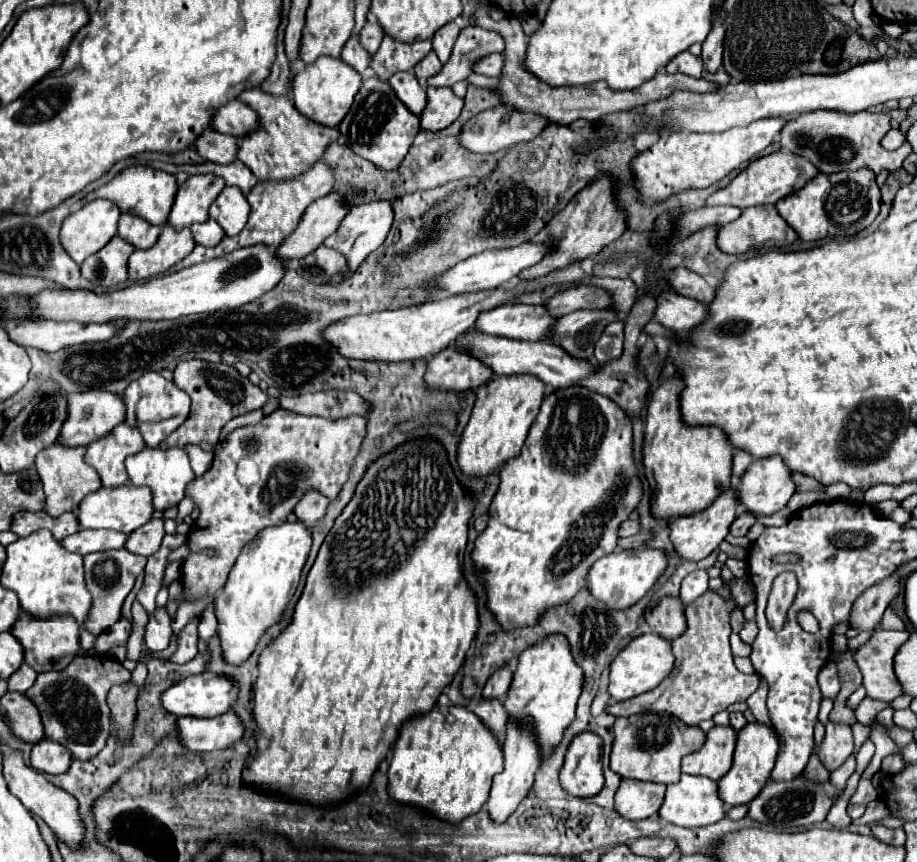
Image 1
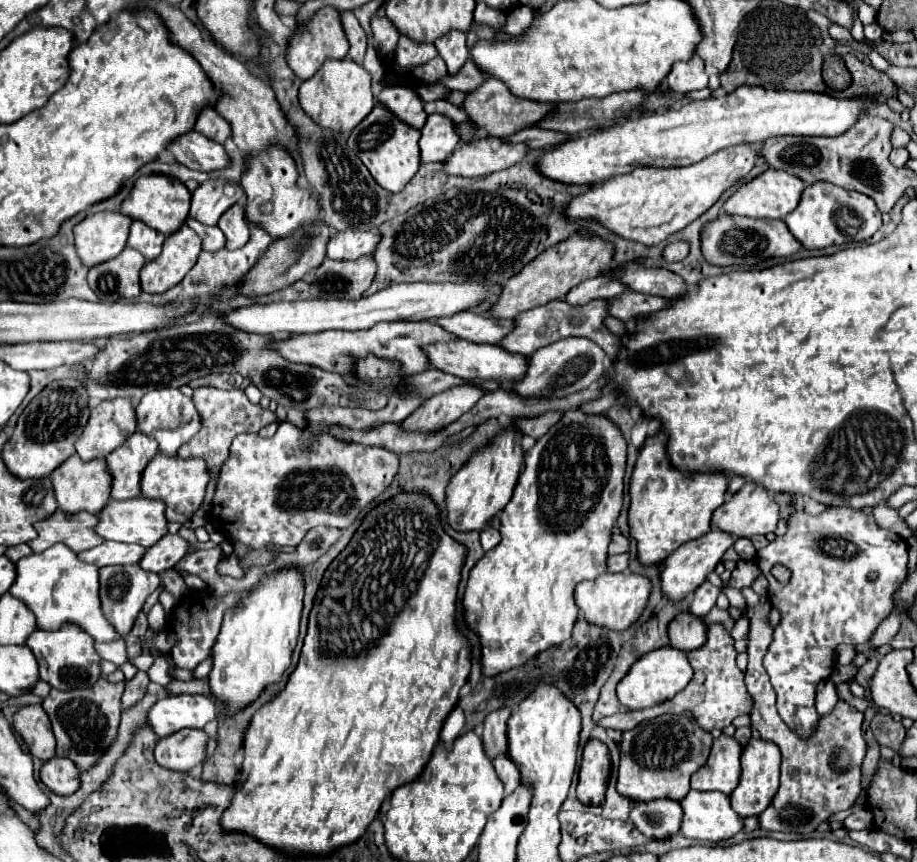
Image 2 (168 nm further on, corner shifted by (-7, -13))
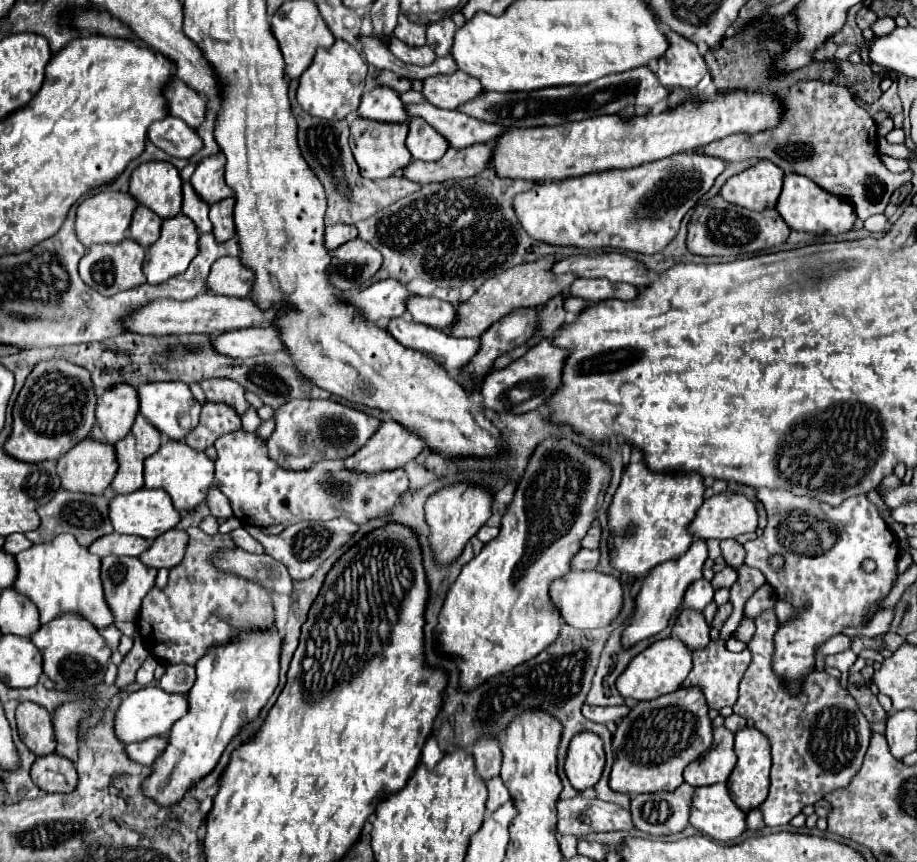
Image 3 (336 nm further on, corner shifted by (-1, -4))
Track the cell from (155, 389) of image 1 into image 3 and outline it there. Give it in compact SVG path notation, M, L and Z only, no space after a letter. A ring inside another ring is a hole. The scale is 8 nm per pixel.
M153 382L147 386L139 386L137 392L139 392L141 414L167 438L183 440L199 424L201 404L193 398L187 384L183 384L183 382Z

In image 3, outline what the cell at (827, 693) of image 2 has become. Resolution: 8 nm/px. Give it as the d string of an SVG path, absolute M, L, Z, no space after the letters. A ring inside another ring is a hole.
M837 634L833 638L829 638L827 642L823 642L817 650L815 650L815 668L819 671L825 670L825 658L835 654L835 652L843 652L851 648L851 638L849 636L843 636L843 634Z

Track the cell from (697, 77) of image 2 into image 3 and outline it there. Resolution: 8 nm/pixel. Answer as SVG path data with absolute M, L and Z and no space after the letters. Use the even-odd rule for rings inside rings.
M667 30L665 32L669 48L657 60L657 78L663 86L679 86L679 88L695 88L699 80L707 74L707 64L699 54L695 42L683 38L681 34Z

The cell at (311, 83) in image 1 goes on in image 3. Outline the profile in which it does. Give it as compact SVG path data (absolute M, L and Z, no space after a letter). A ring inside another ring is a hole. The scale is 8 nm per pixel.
M335 40L331 48L319 48L311 66L299 78L297 100L303 110L327 120L343 120L347 114L353 114L359 108L361 94L365 88L367 64L355 46Z

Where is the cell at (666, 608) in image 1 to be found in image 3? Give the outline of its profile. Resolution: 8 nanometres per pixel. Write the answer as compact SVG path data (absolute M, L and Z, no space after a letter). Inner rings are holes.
M683 608L681 614L677 616L677 622L673 626L671 636L681 640L683 644L687 644L691 650L705 648L711 640L709 638L709 626L707 626L703 614L697 610L687 610L687 608Z

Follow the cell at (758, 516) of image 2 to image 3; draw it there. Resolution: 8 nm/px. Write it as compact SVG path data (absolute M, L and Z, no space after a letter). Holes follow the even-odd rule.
M723 492L707 498L703 506L697 510L697 516L689 524L689 532L693 538L699 540L725 540L725 538L737 538L739 534L745 532L755 532L757 530L757 510L751 500L747 500L743 494L733 494L733 492Z

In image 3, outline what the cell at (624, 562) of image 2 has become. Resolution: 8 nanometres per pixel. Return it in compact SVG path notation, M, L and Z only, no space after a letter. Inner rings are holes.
M579 550L573 558L571 558L571 568L577 568L577 570L593 570L597 568L597 562L599 562L599 550Z

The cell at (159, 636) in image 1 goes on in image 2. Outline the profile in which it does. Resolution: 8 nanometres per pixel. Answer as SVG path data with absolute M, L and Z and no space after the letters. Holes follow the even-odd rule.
M161 655L161 657L155 659L155 663L147 673L152 682L165 686L174 680L168 673L169 667L173 666L173 659L169 655Z

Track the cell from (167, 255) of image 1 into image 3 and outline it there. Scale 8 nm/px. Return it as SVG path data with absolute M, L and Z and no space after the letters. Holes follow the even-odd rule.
M185 214L163 220L161 236L149 246L143 272L149 284L161 284L187 270L197 256L197 226Z

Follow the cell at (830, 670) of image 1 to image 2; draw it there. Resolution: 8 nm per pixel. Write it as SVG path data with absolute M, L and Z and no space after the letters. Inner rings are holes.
M743 587L741 593L747 599L747 605L749 605L747 615L751 619L749 643L747 643L749 665L745 671L745 685L753 697L753 709L749 715L751 727L755 727L761 733L761 739L773 741L783 755L781 787L773 797L773 803L759 815L759 825L761 829L767 829L767 831L811 835L831 815L849 809L855 803L857 795L861 793L859 777L861 777L861 763L867 751L867 745L861 733L863 713L851 707L847 701L839 699L835 709L827 717L821 717L813 739L807 739L807 741L797 739L797 735L789 731L789 727L785 725L785 721L779 717L775 709L775 691L761 665L773 635L773 629L767 625L767 613L771 609L771 603L767 597L753 593L751 587Z

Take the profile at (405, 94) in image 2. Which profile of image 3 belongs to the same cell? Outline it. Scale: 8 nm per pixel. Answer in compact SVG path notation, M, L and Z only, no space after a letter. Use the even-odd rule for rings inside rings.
M383 86L371 88L363 94L357 116L375 122L407 122L407 114L403 114L403 102L399 100L399 94Z

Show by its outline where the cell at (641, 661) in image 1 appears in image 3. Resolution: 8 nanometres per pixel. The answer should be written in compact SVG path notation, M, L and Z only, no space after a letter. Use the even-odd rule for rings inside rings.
M675 638L659 640L651 644L645 652L635 656L627 670L619 676L619 694L623 694L623 698L655 700L663 694L679 690L689 672L691 672L691 648L687 648L683 642Z

